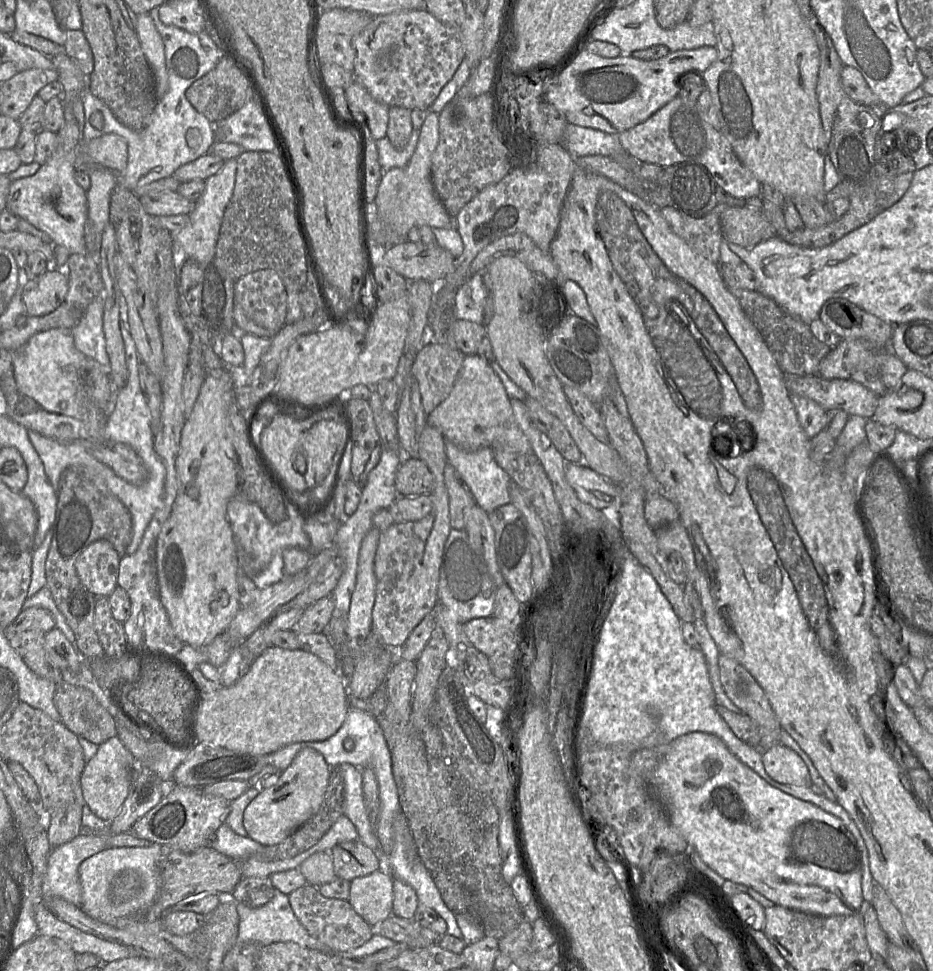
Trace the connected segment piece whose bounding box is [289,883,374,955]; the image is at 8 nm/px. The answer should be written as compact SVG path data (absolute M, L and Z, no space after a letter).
M306 884L289 895L293 912L307 932L323 943L332 954L342 953L358 948L368 942L374 929L351 906L349 900L324 897L318 887Z

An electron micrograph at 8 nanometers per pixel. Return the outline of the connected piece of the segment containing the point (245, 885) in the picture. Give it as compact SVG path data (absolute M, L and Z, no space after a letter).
M250 877L241 879L232 895L237 902L250 908L267 904L273 897L275 887L270 877Z

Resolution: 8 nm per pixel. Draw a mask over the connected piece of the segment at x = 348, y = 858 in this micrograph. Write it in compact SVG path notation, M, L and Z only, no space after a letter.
M360 840L341 842L331 854L336 877L350 882L381 869L376 854Z

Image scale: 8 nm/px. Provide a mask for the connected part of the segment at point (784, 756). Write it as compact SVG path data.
M779 743L763 752L762 762L767 774L776 782L811 788L812 781L806 764L787 746Z

